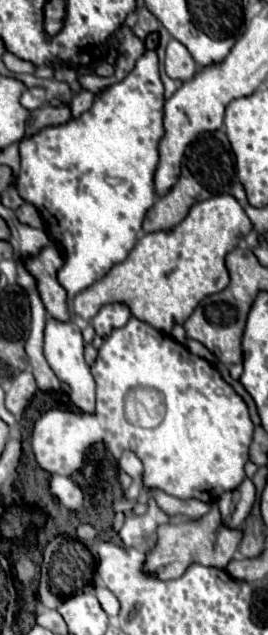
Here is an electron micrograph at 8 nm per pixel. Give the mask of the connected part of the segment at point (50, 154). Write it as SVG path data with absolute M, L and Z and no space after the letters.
M148 50L136 60L134 70L120 82L100 92L90 110L66 124L46 126L40 132L18 142L22 168L18 172L18 194L40 210L44 230L64 248L64 264L56 278L68 292L68 304L74 296L98 282L114 264L122 262L138 242L142 220L154 206L154 172L158 166L158 146L164 136L162 122L164 86L158 72L158 56Z

